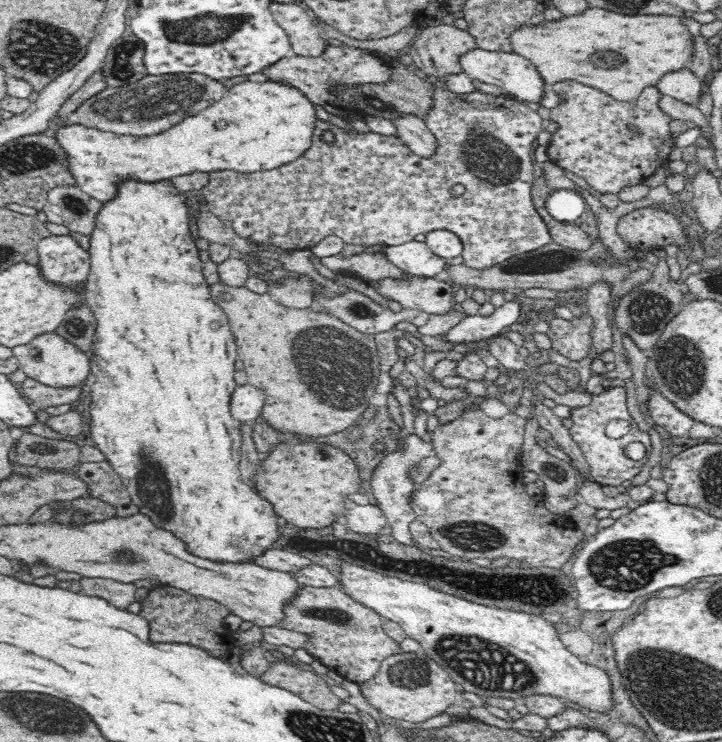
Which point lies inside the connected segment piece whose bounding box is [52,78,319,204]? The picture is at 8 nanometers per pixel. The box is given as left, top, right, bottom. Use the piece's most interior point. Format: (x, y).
(255, 127)

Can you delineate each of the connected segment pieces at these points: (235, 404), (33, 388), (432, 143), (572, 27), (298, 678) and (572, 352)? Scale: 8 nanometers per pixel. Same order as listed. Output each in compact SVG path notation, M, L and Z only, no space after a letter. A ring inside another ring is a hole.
M238 386L230 396L230 408L234 419L241 424L253 424L262 414L264 392L254 386Z
M26 378L22 382L22 392L29 399L29 404L34 409L44 409L47 406L58 406L59 404L71 404L78 400L82 384L70 386L70 388L52 388L41 382Z
M405 115L392 121L398 130L397 137L409 147L412 153L426 158L436 154L437 140L425 120L414 115Z
M590 8L580 16L520 26L512 32L510 45L515 54L533 63L545 84L574 80L626 104L636 101L646 88L656 87L664 75L691 67L692 36L680 15L630 16Z
M286 660L270 665L270 669L259 677L264 683L288 689L324 710L336 710L342 704L342 699L332 693L331 683L325 676Z
M589 313L581 317L574 317L573 320L565 320L554 317L549 322L549 329L546 335L552 341L551 348L558 354L566 356L568 360L584 360L592 348L592 326L594 319Z

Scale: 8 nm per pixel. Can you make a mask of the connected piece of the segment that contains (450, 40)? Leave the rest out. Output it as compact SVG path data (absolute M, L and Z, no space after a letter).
M439 24L421 29L420 35L413 38L406 52L413 58L413 68L429 79L441 80L443 76L460 74L460 60L468 52L478 48L475 38L467 31L454 25Z

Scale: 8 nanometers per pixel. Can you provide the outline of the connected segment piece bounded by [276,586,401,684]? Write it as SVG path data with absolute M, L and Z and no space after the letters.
M302 586L298 593L298 597L285 607L284 620L276 625L306 633L308 642L302 648L344 679L357 684L371 680L384 659L401 652L399 643L383 629L384 619L344 591Z

